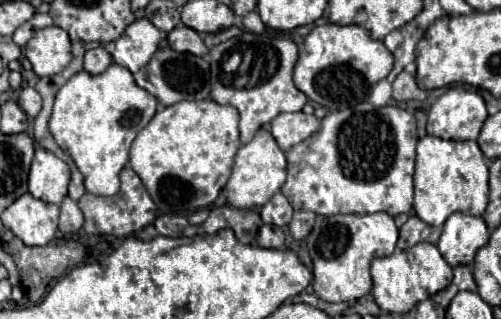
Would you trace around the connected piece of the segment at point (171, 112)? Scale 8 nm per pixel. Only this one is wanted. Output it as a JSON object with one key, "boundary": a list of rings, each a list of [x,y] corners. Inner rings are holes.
{"boundary":[[[213,99],[167,107],[157,101],[157,113],[135,137],[125,165],[131,165],[141,177],[159,211],[189,215],[215,203],[231,175],[239,145],[239,111],[235,107],[219,105]]]}

